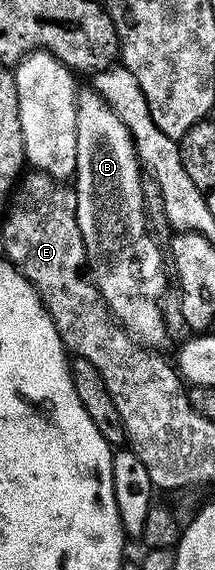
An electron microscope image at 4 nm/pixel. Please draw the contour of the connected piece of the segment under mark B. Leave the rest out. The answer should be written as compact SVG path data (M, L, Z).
M87 86L87 89L80 91L75 97L77 102L77 166L75 167L75 175L73 177L73 187L77 194L77 226L81 226L81 238L85 242L85 250L87 251L87 267L89 275L95 281L99 292L105 298L105 302L109 306L109 310L114 314L116 320L144 346L159 346L155 344L163 344L167 340L167 324L163 321L163 308L159 305L159 299L163 296L163 291L167 288L167 272L163 269L163 260L165 264L165 252L159 249L159 244L155 240L147 237L147 200L143 197L143 176L139 156L135 153L135 143L131 137L131 131L125 126L125 122L121 122L121 118L117 118L117 114L101 99L99 93L94 87Z

